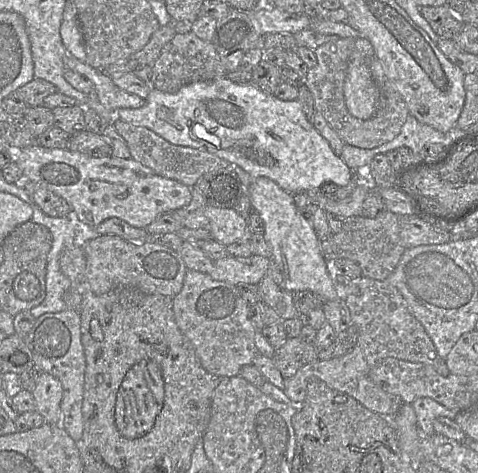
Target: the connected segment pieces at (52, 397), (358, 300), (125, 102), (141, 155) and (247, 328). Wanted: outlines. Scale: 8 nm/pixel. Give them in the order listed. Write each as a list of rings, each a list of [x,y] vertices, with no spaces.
[[[39,373],[32,395],[35,411],[43,416],[44,422],[61,425],[63,392],[60,381],[48,373]]]
[[[361,276],[351,279],[342,288],[341,294],[349,308],[352,324],[357,328],[357,342],[344,355],[305,364],[293,376],[285,378],[283,391],[292,404],[301,404],[306,397],[310,378],[318,378],[329,387],[352,396],[367,409],[383,417],[393,417],[404,403],[399,396],[384,391],[370,379],[369,372],[378,362],[393,357],[428,364],[443,376],[450,374],[432,339],[411,314],[404,297],[395,286],[386,280]]]
[[[70,54],[64,57],[64,64],[66,68],[87,77],[94,84],[94,96],[110,112],[120,108],[139,108],[145,103],[138,95],[118,88],[102,69],[94,68]]]
[[[115,119],[113,126],[125,140],[133,160],[150,168],[159,176],[178,181],[190,188],[193,188],[199,178],[207,172],[228,168],[231,165],[204,149],[171,144],[146,127],[134,126],[120,119]]]
[[[187,270],[181,291],[173,297],[174,318],[209,373],[218,377],[237,376],[243,366],[252,364],[258,354],[255,345],[258,330],[249,318],[249,307],[236,285],[214,280],[207,273]]]

